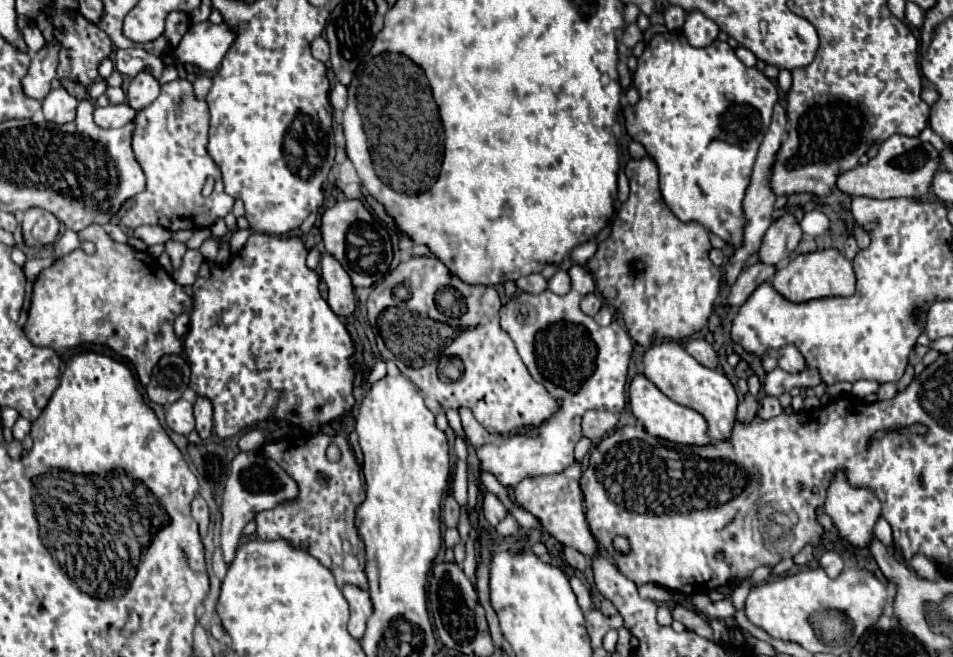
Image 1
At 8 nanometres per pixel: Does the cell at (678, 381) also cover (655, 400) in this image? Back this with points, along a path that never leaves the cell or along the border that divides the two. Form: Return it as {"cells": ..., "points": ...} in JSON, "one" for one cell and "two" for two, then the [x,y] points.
{"cells":"two","points":[[640,372],[659,391],[667,395],[671,401],[701,413],[707,420],[709,437],[713,443]]}

